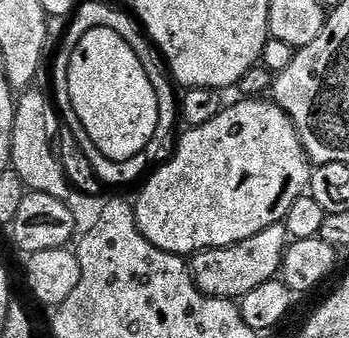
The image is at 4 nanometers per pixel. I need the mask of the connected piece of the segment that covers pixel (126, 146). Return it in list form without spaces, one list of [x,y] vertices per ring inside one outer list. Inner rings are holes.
[[[91,29],[91,33],[86,33],[83,41],[75,45],[75,53],[71,53],[71,65],[67,69],[67,89],[71,93],[75,114],[87,129],[88,136],[103,156],[111,161],[123,162],[142,154],[146,150],[144,147],[156,137],[157,129],[162,126],[155,85],[151,85],[146,70],[131,46],[112,29]]]

